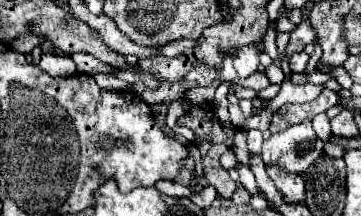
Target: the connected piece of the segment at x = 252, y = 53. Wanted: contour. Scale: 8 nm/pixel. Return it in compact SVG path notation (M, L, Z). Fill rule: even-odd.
M259 41L259 43L253 43L253 45L241 47L241 51L233 57L233 67L235 67L235 71L241 79L245 79L245 77L249 77L251 73L257 71L261 51L263 51L263 47L261 47L261 41Z

